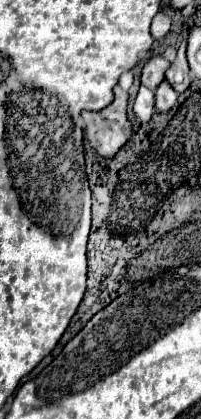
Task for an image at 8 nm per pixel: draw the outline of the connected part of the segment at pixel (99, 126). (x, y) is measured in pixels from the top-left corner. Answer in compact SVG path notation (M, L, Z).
M116 87L114 101L108 107L100 111L82 111L86 137L92 149L104 159L112 159L132 137L132 123L126 115L126 107L128 93Z

